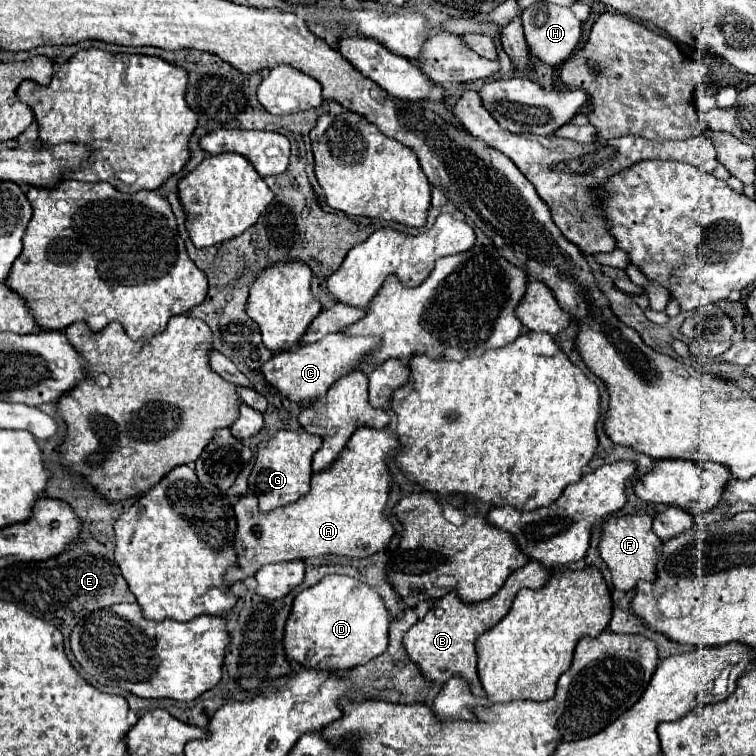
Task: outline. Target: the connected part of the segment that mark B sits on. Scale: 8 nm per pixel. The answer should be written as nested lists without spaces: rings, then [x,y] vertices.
[[[529,560],[523,568],[515,570],[505,586],[491,596],[489,600],[483,600],[479,604],[465,604],[457,598],[457,592],[451,590],[449,594],[445,594],[443,598],[435,600],[431,610],[425,614],[423,620],[419,620],[403,638],[403,646],[409,654],[409,658],[419,666],[421,674],[425,680],[431,680],[433,684],[443,686],[449,678],[459,676],[463,680],[467,680],[467,684],[471,686],[471,692],[475,696],[485,696],[485,690],[477,678],[477,654],[475,654],[475,640],[491,630],[497,622],[501,622],[501,618],[507,616],[507,612],[511,610],[513,598],[521,588],[541,588],[547,578],[549,578],[551,570],[541,566],[539,562]]]

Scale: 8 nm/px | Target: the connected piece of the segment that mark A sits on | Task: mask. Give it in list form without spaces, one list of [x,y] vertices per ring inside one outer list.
[[[359,428],[329,468],[313,472],[309,494],[295,504],[261,514],[255,508],[257,498],[243,494],[233,506],[237,518],[233,548],[243,578],[255,576],[261,566],[271,562],[305,560],[325,554],[367,558],[385,548],[393,536],[393,528],[383,516],[391,484],[387,458],[397,452],[399,442],[389,434],[389,428]]]

